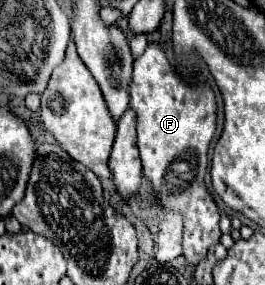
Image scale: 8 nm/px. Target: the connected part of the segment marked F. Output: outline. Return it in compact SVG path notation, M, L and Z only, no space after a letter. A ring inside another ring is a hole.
M150 43L148 49L144 51L142 57L134 61L134 75L130 83L130 109L136 113L136 123L138 123L138 149L140 149L140 159L144 167L144 177L150 181L158 205L164 213L180 213L184 217L184 233L182 233L182 257L186 265L198 265L200 261L206 259L208 251L212 245L220 243L222 231L218 227L220 213L218 207L212 199L212 195L206 189L204 175L206 175L206 151L212 141L214 129L216 129L216 99L204 81L198 85L188 85L184 83L172 69L170 61L166 59L164 51L160 45Z

